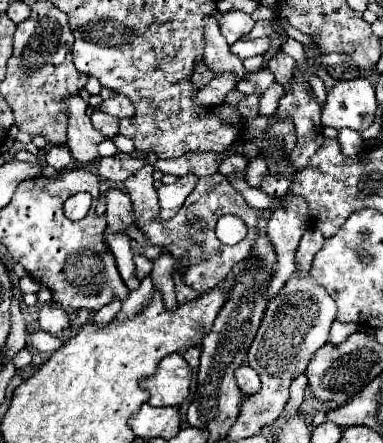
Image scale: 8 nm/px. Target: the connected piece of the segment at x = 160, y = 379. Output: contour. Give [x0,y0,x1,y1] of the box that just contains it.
[142,354,192,406]

